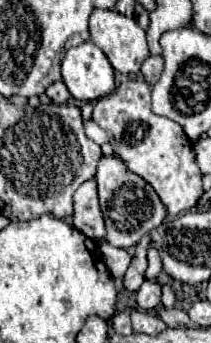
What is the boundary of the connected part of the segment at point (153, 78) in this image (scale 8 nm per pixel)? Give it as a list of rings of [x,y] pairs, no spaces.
[[[149,56],[149,58],[141,64],[141,72],[143,72],[143,76],[145,76],[145,82],[147,82],[149,86],[153,86],[153,84],[159,80],[161,72],[163,72],[163,58],[161,58],[161,56]]]

